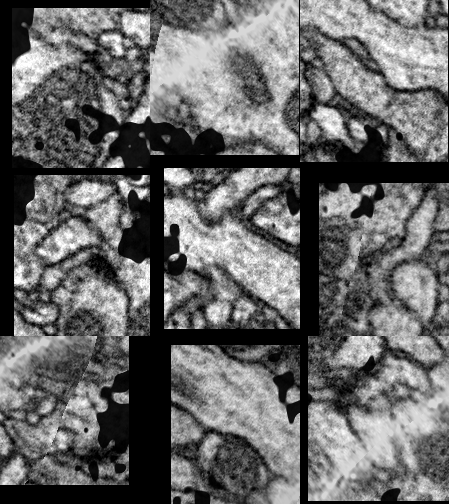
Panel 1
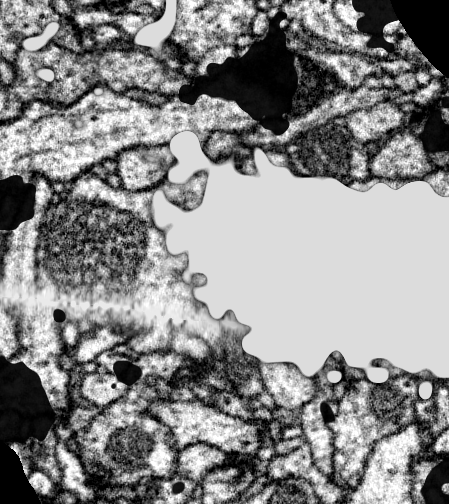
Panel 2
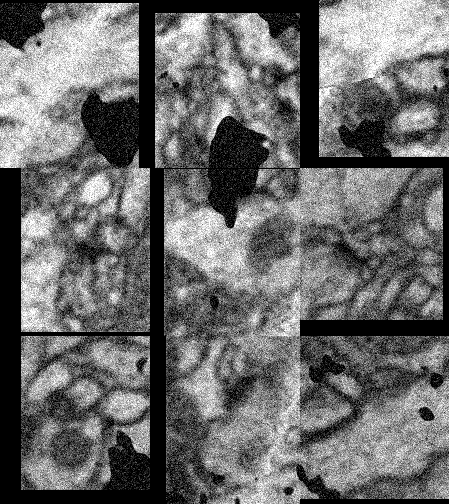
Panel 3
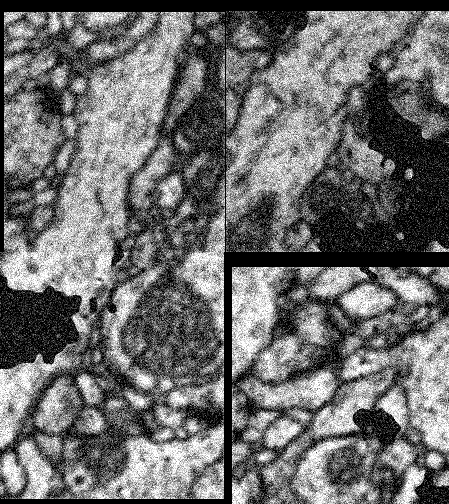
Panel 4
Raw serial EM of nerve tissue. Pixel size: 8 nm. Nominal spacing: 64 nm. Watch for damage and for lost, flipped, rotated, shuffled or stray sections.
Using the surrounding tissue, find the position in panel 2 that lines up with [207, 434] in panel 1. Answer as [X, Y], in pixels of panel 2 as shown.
[368, 171]

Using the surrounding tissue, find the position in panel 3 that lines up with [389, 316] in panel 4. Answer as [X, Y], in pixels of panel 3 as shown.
[205, 107]

